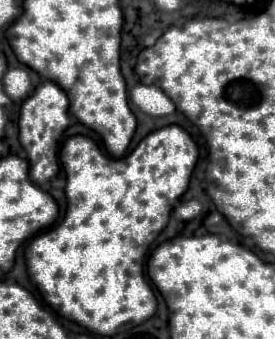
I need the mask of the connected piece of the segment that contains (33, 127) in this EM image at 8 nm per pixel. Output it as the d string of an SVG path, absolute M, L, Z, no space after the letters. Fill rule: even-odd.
M51 81L41 83L31 97L27 97L21 105L19 111L19 143L27 151L29 157L29 177L37 185L47 183L55 173L59 171L59 161L57 161L57 145L61 133L69 125L69 99L65 91Z

